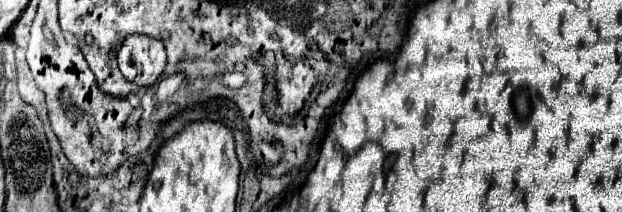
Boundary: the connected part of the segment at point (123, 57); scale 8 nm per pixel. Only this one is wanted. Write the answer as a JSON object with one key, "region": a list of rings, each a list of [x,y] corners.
{"region":[[[133,35],[123,41],[117,63],[127,81],[137,83],[139,87],[151,87],[165,69],[165,47],[159,39]]]}

